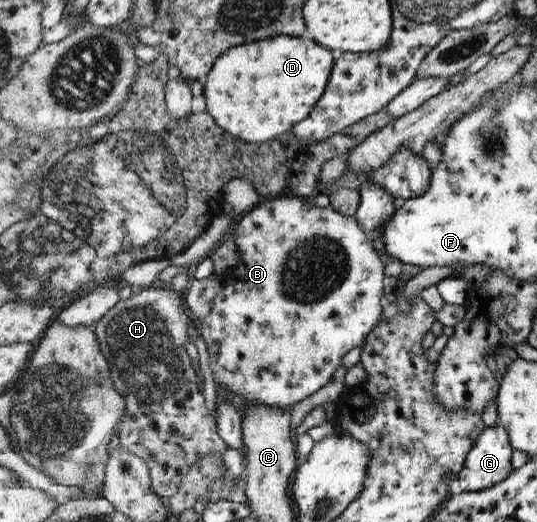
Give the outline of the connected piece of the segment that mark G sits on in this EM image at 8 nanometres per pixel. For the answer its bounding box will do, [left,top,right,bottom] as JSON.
[451,425,513,494]

